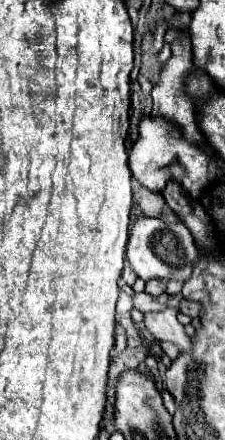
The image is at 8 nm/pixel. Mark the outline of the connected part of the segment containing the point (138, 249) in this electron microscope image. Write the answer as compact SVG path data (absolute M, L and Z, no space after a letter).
M139 216L133 222L129 244L127 244L127 260L133 272L143 278L145 282L151 278L167 278L167 280L181 280L185 282L191 276L191 268L199 258L199 248L195 240L191 242L191 232L185 224L165 224L159 218Z

